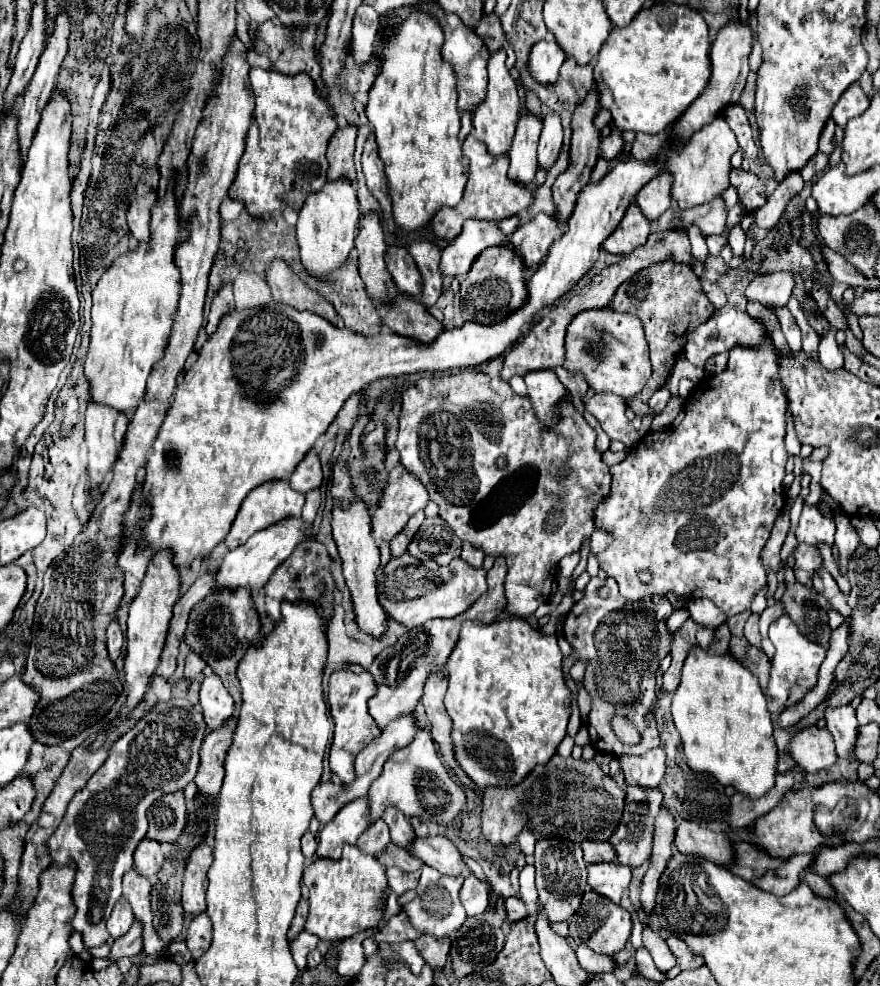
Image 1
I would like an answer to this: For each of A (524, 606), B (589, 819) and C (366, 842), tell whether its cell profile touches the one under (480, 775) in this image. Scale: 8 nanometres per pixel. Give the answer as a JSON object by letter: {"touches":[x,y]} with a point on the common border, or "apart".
{"A":{"touches":[518,616]},"B":{"touches":[522,779]},"C":"apart"}

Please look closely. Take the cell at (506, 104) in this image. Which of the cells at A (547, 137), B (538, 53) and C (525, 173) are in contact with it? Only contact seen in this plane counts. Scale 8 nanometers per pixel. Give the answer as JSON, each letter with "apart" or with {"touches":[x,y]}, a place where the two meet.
{"A":"apart","B":"apart","C":{"touches":[513,134]}}

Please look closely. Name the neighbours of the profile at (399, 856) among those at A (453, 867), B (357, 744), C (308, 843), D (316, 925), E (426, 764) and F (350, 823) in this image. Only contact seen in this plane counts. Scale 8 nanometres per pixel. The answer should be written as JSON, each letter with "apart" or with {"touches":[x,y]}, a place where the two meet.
{"A":{"touches":[415,856]},"B":"apart","C":"apart","D":{"touches":[381,863]},"E":"apart","F":"apart"}

